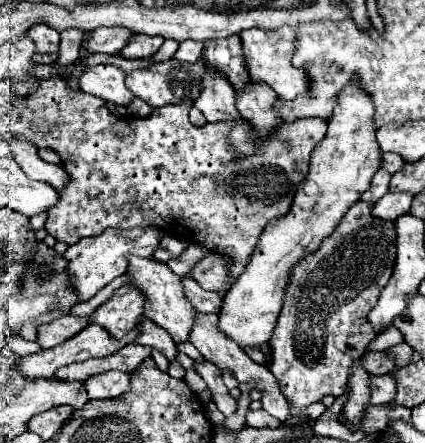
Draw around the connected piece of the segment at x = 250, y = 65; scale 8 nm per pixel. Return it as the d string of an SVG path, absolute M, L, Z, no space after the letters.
M283 27L281 31L259 31L259 29L247 29L241 33L243 51L245 51L245 63L247 71L253 83L265 83L269 85L281 99L295 99L297 95L309 93L311 79L305 71L305 67L295 67L291 63L293 51L295 51L295 35L289 27Z

